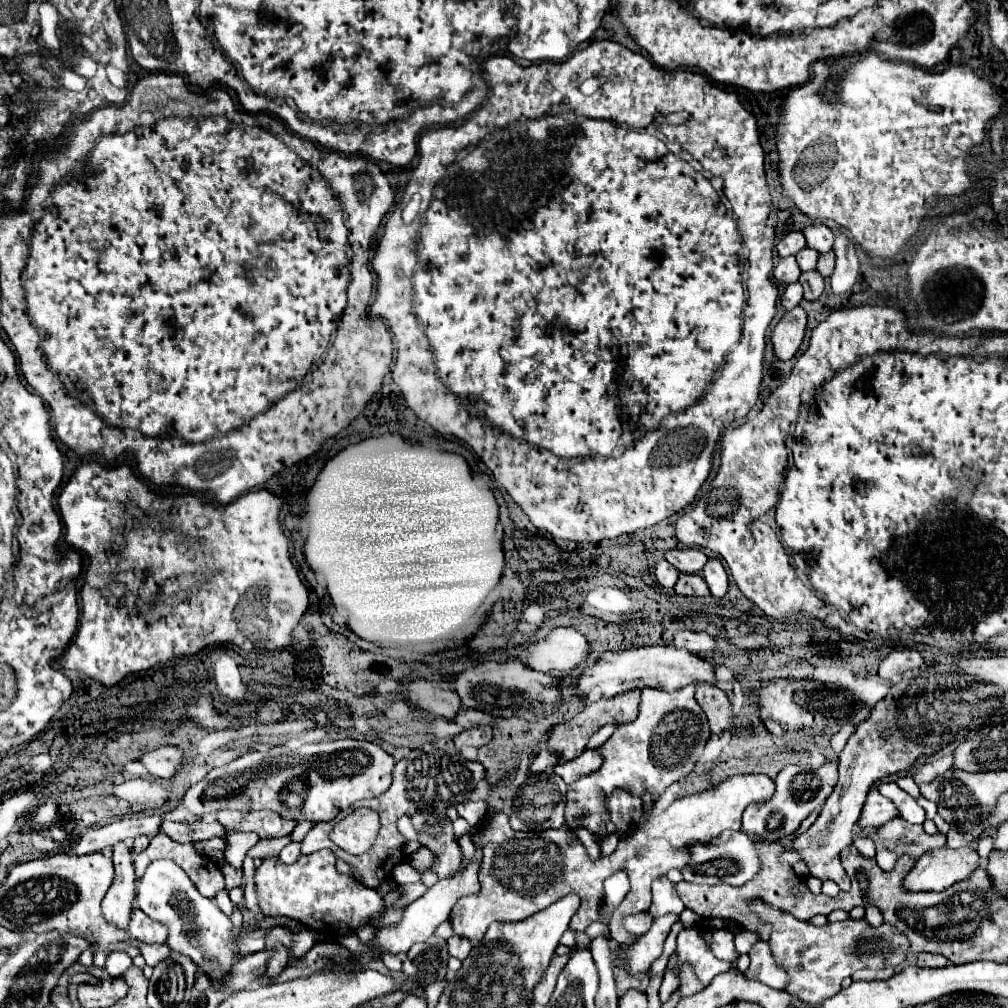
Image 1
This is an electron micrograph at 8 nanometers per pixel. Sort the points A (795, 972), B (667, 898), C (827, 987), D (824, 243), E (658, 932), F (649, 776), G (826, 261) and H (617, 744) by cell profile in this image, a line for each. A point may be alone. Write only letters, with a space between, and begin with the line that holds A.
A C
B
D
E
F H
G

